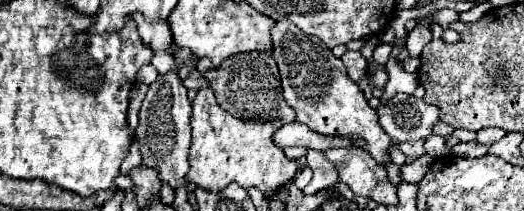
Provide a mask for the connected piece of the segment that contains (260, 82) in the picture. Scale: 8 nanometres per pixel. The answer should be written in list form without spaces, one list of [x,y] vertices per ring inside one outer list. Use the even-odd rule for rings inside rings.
[[[241,53],[223,61],[221,67],[213,67],[209,59],[199,59],[197,69],[209,81],[217,103],[229,111],[233,117],[247,121],[281,121],[295,119],[295,111],[287,107],[281,89],[281,77],[277,71],[277,63],[269,53]]]

